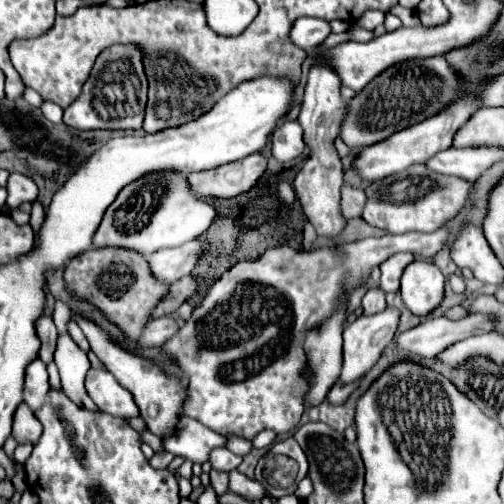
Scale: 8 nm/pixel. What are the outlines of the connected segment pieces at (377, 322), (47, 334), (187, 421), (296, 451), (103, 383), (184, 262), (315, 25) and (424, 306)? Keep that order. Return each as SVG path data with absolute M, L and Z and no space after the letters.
M388 306L384 312L378 312L378 314L370 314L370 316L362 314L352 324L346 326L346 330L344 330L344 364L342 364L340 382L352 382L352 380L360 378L378 362L378 358L382 356L382 350L392 342L396 330L398 330L400 314L402 312L396 306Z
M42 316L42 320L38 320L36 328L38 328L38 336L42 340L42 348L40 348L40 356L38 358L44 364L50 364L52 356L54 356L54 350L56 350L56 338L58 338L56 326L54 326L50 316Z
M180 416L176 430L172 436L166 436L162 440L162 446L166 452L172 452L174 456L182 456L192 462L206 462L208 454L216 446L224 446L226 438L208 426L200 424L194 418Z
M286 438L286 440L282 440L282 442L272 444L270 452L272 452L272 454L286 454L286 456L290 456L290 458L294 458L294 460L298 462L300 470L298 470L296 482L302 480L302 478L308 474L308 460L306 460L306 454L302 452L302 448L298 446L298 442L296 442L294 438Z
M90 368L86 374L86 392L102 412L120 418L138 416L138 406L134 404L130 392L122 388L108 370Z
M192 240L186 242L182 246L176 248L166 248L166 250L158 250L154 254L150 254L146 258L150 272L154 274L154 278L162 284L172 284L176 280L180 280L182 276L188 276L198 260L198 256L204 252L206 244Z
M298 18L290 28L290 40L298 48L312 52L314 46L322 44L330 34L330 24L320 18Z
M414 260L402 274L402 300L418 316L426 316L434 310L444 296L444 274L436 264L426 260Z

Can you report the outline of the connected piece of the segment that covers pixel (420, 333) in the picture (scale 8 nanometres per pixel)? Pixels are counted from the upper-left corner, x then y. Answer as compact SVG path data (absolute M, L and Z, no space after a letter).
M468 314L466 318L456 322L444 316L426 318L418 326L400 332L396 336L396 346L422 358L434 358L438 356L438 352L442 352L442 348L448 348L454 342L490 330L492 330L492 322L488 316L482 314Z

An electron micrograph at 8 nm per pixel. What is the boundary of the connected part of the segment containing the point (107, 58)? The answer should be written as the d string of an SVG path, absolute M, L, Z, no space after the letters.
M114 44L106 48L82 86L80 96L64 108L64 124L76 130L140 130L146 106L144 52L138 44Z

